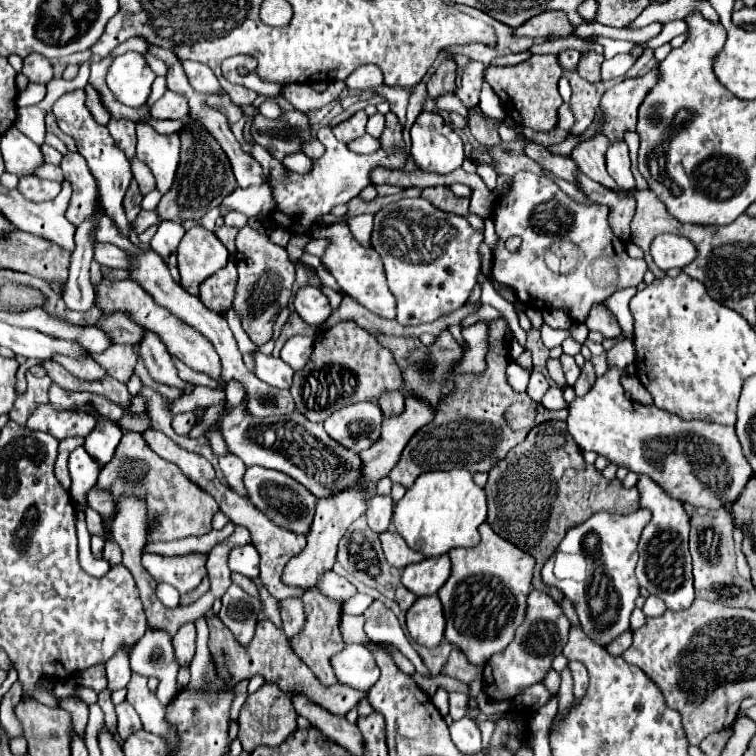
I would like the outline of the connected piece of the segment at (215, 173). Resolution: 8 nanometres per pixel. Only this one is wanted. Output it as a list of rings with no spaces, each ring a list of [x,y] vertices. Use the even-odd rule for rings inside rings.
[[[192,119],[188,129],[180,133],[182,139],[182,153],[180,153],[180,167],[176,173],[176,181],[172,189],[160,199],[156,213],[164,221],[200,221],[212,205],[220,205],[226,195],[230,195],[236,187],[236,179],[230,167],[226,153],[220,149],[218,141]]]

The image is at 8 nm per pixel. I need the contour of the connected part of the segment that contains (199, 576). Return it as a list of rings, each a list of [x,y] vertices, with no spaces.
[[[144,553],[142,565],[158,583],[168,583],[180,593],[190,593],[206,577],[206,559],[206,553],[188,553],[178,557]]]

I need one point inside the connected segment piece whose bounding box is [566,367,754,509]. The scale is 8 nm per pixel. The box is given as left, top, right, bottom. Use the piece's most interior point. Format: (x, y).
(696, 462)

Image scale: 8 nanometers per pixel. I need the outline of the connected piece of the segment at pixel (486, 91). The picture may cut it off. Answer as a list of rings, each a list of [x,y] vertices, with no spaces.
[[[482,81],[482,91],[480,93],[479,106],[482,111],[490,118],[503,120],[507,117],[504,107],[498,96],[494,93],[493,89]]]

